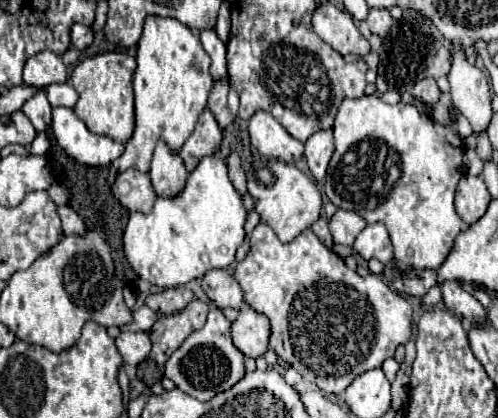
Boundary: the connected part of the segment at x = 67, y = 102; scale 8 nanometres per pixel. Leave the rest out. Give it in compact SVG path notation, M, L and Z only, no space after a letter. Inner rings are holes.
M52 84L46 88L48 94L48 102L52 106L64 106L64 108L74 108L74 104L78 102L78 94L72 88L72 84Z

